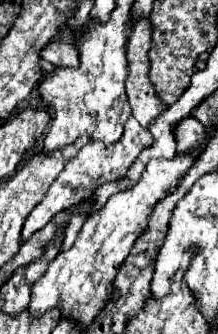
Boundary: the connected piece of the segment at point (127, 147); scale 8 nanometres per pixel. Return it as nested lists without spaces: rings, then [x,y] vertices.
[[[129,118],[125,122],[125,132],[121,136],[121,140],[117,140],[117,144],[101,144],[101,142],[87,142],[85,148],[79,150],[79,154],[69,160],[69,164],[65,164],[61,176],[49,186],[49,192],[47,196],[41,200],[41,204],[37,204],[37,208],[34,208],[27,220],[25,220],[25,226],[23,226],[23,232],[21,232],[21,240],[29,240],[29,236],[33,236],[33,232],[41,230],[57,212],[63,212],[63,210],[69,210],[75,205],[81,204],[81,202],[93,202],[93,193],[97,186],[105,184],[105,182],[111,182],[111,180],[119,180],[127,174],[129,166],[133,164],[133,160],[141,154],[143,148],[149,148],[149,144],[153,144],[153,136],[147,128],[139,126],[139,122],[135,118]]]

